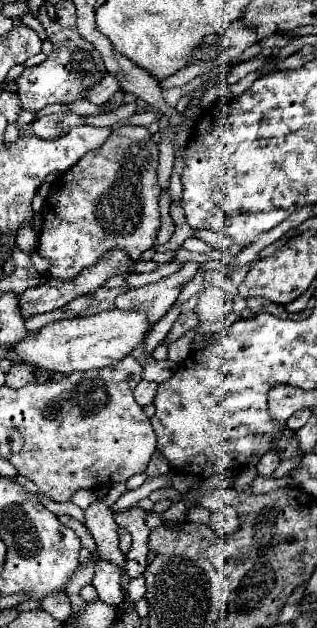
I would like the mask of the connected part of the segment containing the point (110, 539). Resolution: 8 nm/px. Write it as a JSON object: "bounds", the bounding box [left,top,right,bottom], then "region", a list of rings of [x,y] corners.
{"bounds":[86,483,130,593],"region":[[[114,483],[106,499],[94,501],[86,509],[86,527],[88,527],[88,531],[92,533],[92,537],[96,541],[100,559],[108,561],[108,563],[112,563],[120,569],[120,583],[122,583],[122,591],[126,593],[130,577],[126,575],[126,569],[124,569],[126,557],[118,549],[118,525],[116,525],[114,515],[110,511],[110,505],[114,501],[118,501],[124,491],[126,491],[126,483]]]}

